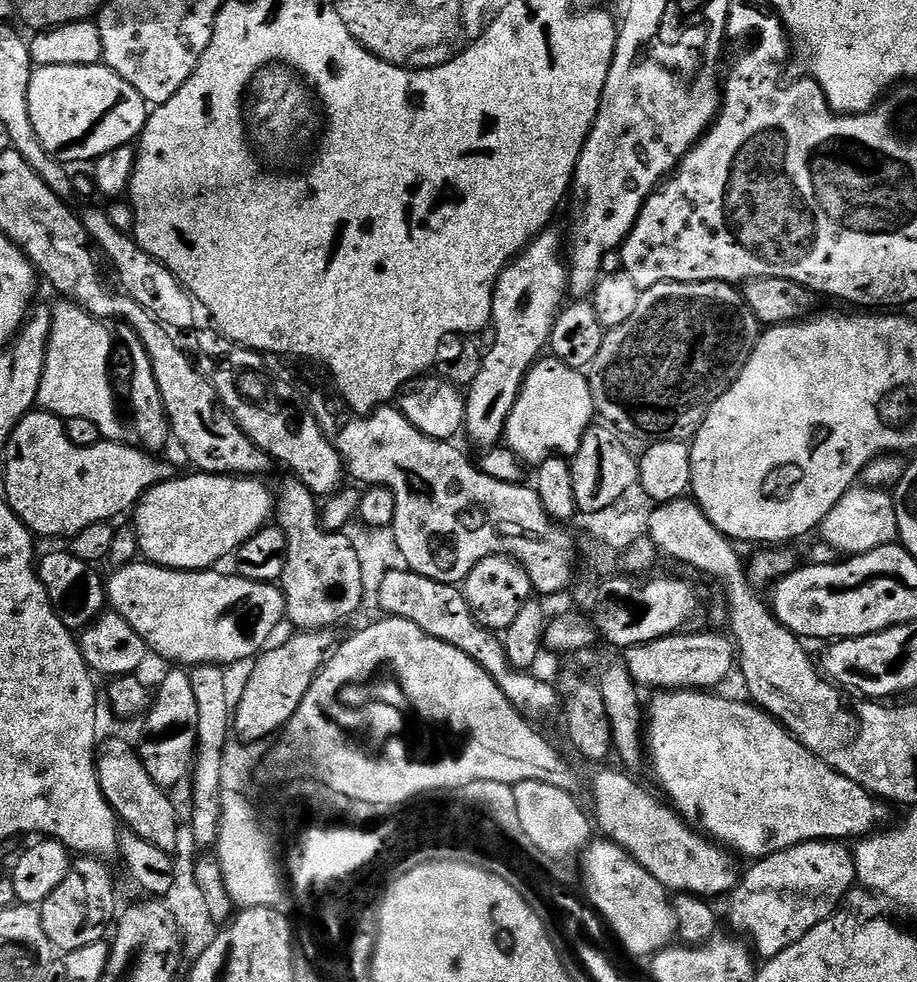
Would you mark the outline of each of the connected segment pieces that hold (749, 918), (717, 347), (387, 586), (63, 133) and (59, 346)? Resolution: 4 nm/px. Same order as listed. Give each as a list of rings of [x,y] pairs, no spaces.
[[[807,840],[804,844],[759,857],[730,893],[727,903],[731,931],[741,932],[736,934],[743,937],[764,962],[794,946],[794,942],[814,930],[814,926],[833,915],[857,883],[855,855],[844,848],[847,847],[843,843],[831,840]]]
[[[723,280],[656,284],[643,289],[632,317],[622,326],[605,331],[602,346],[587,369],[599,419],[625,437],[645,436],[648,442],[691,441],[714,402],[726,394],[746,366],[761,331],[762,325],[744,301],[743,291]]]
[[[391,568],[380,587],[379,596],[377,598],[377,607],[381,607],[385,615],[404,617],[408,621],[414,622],[419,629],[422,629],[431,637],[438,638],[439,641],[446,642],[447,645],[454,646],[455,649],[462,651],[468,657],[472,658],[488,674],[495,680],[495,684],[506,694],[506,698],[510,698],[510,702],[514,707],[522,713],[527,720],[535,723],[544,722],[561,713],[560,695],[555,685],[551,681],[540,680],[532,675],[533,673],[517,670],[513,668],[508,660],[505,652],[503,639],[489,628],[482,627],[481,624],[473,616],[469,604],[465,600],[463,591],[452,584],[436,582],[433,579],[426,578],[409,568]]]
[[[103,62],[90,66],[33,67],[28,105],[30,122],[34,122],[34,134],[38,134],[42,150],[49,152],[65,166],[73,166],[79,160],[95,162],[102,154],[110,154],[110,150],[129,147],[146,126],[150,111],[150,105],[144,101],[142,94],[138,94],[138,90],[134,90],[126,78],[118,78],[118,74],[114,74],[114,70],[110,70]]]
[[[61,299],[60,305],[52,308],[52,329],[50,330],[50,338],[48,339],[48,349],[46,350],[46,362],[44,363],[44,373],[42,374],[42,382],[38,386],[38,394],[36,395],[37,405],[45,412],[52,412],[55,416],[64,420],[70,418],[90,418],[90,422],[94,422],[94,426],[98,426],[101,437],[108,442],[120,442],[125,439],[124,424],[126,428],[126,420],[120,417],[120,412],[116,409],[116,396],[112,393],[112,376],[108,373],[108,363],[112,360],[112,352],[114,353],[114,336],[110,331],[109,325],[102,320],[95,320],[93,316],[86,310],[82,310],[77,304],[73,304],[71,300]]]

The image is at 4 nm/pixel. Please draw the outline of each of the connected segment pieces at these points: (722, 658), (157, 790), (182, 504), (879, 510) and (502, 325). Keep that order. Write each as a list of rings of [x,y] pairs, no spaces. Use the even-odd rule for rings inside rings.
[[[681,630],[675,632],[672,636],[666,638],[658,638],[654,642],[646,642],[645,644],[639,644],[633,648],[627,649],[626,661],[629,668],[629,673],[633,678],[633,682],[637,684],[641,689],[652,688],[651,690],[716,690],[719,689],[720,684],[728,675],[732,674],[738,664],[738,653],[736,645],[731,635],[725,634],[724,636],[720,632],[688,632],[692,630]]]
[[[120,736],[105,744],[103,741],[96,754],[96,777],[106,802],[127,831],[138,834],[138,838],[146,838],[146,842],[154,842],[158,850],[175,853],[180,844],[180,828],[171,798],[165,789],[158,786],[158,782],[154,782],[154,778],[150,778],[150,774],[146,774],[146,766],[142,766],[142,758],[133,741],[131,744]]]
[[[223,474],[177,475],[175,480],[164,480],[149,488],[136,502],[134,527],[145,561],[175,568],[181,572],[211,569],[223,556],[231,557],[256,532],[265,527],[274,516],[274,496],[255,476],[226,476]]]
[[[853,486],[831,508],[820,527],[826,543],[846,556],[860,555],[899,539],[896,503],[885,489]]]
[[[545,230],[536,236],[496,281],[492,295],[492,346],[483,353],[474,382],[467,385],[464,432],[471,442],[487,450],[497,447],[504,437],[510,410],[520,393],[527,372],[549,345],[556,317],[568,287],[568,269],[560,235]]]

